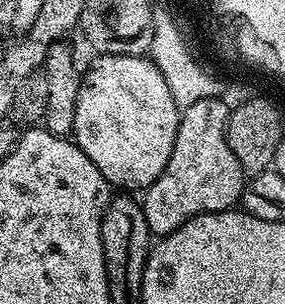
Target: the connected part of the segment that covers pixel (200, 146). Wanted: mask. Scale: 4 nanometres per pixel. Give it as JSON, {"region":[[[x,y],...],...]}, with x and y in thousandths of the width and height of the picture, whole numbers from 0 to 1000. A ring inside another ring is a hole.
{"region":[[[779,326],[709,329],[677,336],[660,355],[639,359],[628,411],[621,414],[621,454],[607,467],[607,507],[593,507],[593,533],[579,533],[579,559],[498,635],[495,668],[509,730],[523,730],[523,757],[533,780],[568,783],[589,776],[607,757],[621,757],[663,717],[702,711],[723,697],[793,697],[821,688],[842,668],[860,602],[860,569],[846,533],[804,493],[796,464],[800,345],[779,342]]]}

